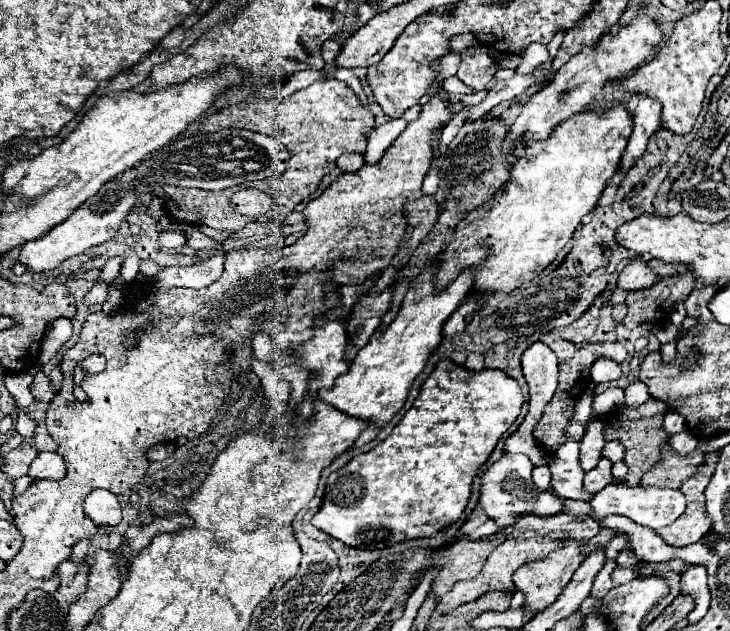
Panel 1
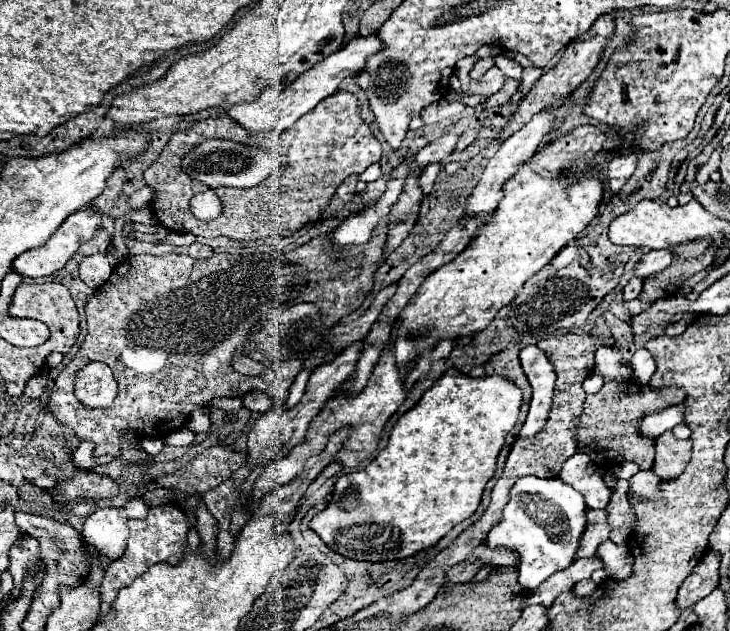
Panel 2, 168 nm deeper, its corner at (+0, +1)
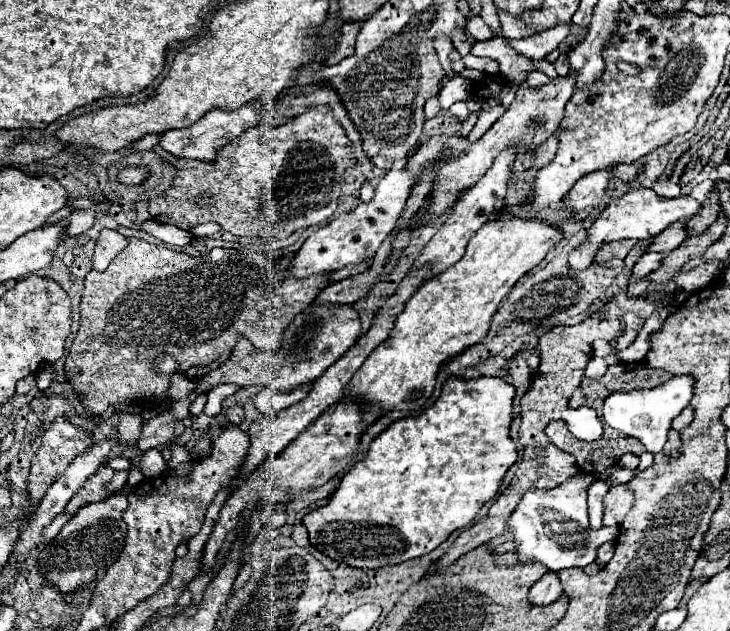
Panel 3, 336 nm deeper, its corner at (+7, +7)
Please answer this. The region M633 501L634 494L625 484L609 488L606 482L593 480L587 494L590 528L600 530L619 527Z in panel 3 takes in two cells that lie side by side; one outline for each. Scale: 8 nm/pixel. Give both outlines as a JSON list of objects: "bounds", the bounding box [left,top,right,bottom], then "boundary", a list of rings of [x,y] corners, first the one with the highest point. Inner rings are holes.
[{"bounds":[587,480,609,530],"boundary":[[[593,480],[587,494],[587,512],[590,528],[600,530],[603,528],[603,498],[609,490],[606,482]]]},{"bounds":[603,484,634,528],"boundary":[[[625,484],[609,488],[603,498],[603,528],[619,527],[624,516],[630,511],[634,494]]]}]

